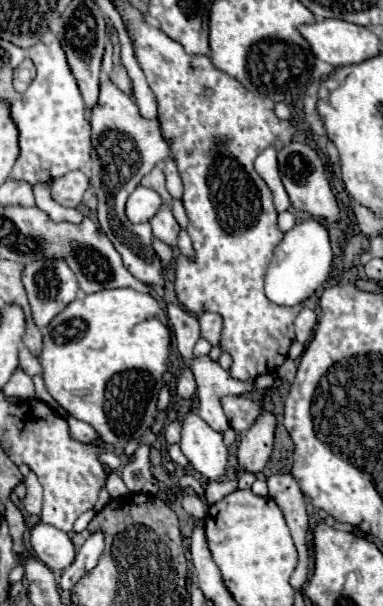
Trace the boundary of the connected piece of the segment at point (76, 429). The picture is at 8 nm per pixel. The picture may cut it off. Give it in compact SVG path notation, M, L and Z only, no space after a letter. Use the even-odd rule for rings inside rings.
M67 418L67 422L69 422L69 434L73 440L83 442L83 444L95 444L97 442L97 432L87 422L81 422L75 418Z

